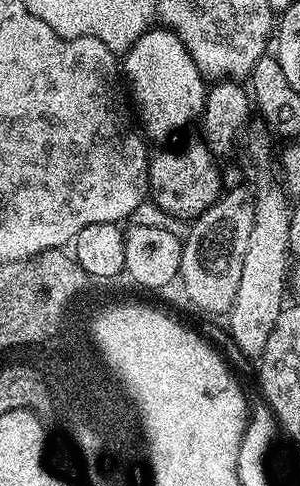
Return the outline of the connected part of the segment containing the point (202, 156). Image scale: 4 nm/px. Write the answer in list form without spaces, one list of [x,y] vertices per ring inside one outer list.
[[[198,145],[187,146],[184,150],[167,150],[156,158],[154,155],[147,167],[150,201],[178,220],[198,218],[220,198],[224,189],[219,166],[215,163],[218,162],[216,155],[212,154],[206,145]]]

